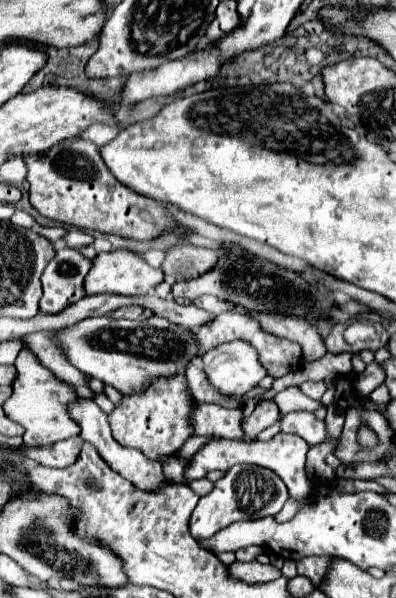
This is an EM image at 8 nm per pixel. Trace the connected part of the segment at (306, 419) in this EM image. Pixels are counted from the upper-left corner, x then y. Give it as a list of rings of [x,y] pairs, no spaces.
[[[293,411],[293,413],[283,415],[281,431],[299,435],[301,439],[307,441],[309,447],[333,441],[331,435],[327,433],[325,421],[319,421],[311,411]]]

